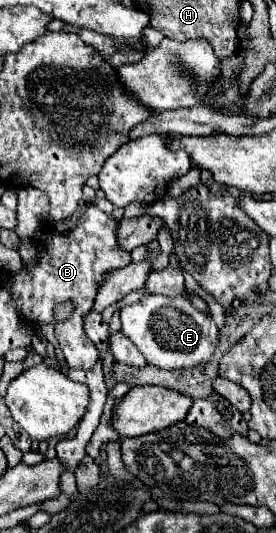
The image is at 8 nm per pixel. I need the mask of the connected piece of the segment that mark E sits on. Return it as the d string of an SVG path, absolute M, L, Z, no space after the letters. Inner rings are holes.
M142 295L138 303L120 309L120 323L122 333L140 349L146 363L168 371L194 369L208 363L220 339L216 323L182 297Z

